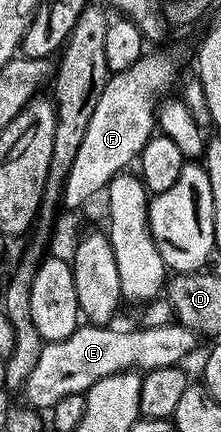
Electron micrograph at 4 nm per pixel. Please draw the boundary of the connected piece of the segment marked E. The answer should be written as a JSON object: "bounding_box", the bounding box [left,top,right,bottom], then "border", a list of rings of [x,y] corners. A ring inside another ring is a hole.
{"bounding_box":[22,320,197,411],"border":[[[174,320],[160,326],[143,326],[139,330],[114,330],[115,328],[111,324],[81,324],[73,332],[73,336],[46,343],[33,372],[29,374],[29,380],[22,384],[22,401],[33,410],[50,411],[57,400],[62,400],[65,396],[86,395],[87,390],[93,388],[97,380],[105,380],[105,376],[126,370],[146,372],[180,365],[186,354],[194,352],[197,342],[197,336],[192,330]]]}

